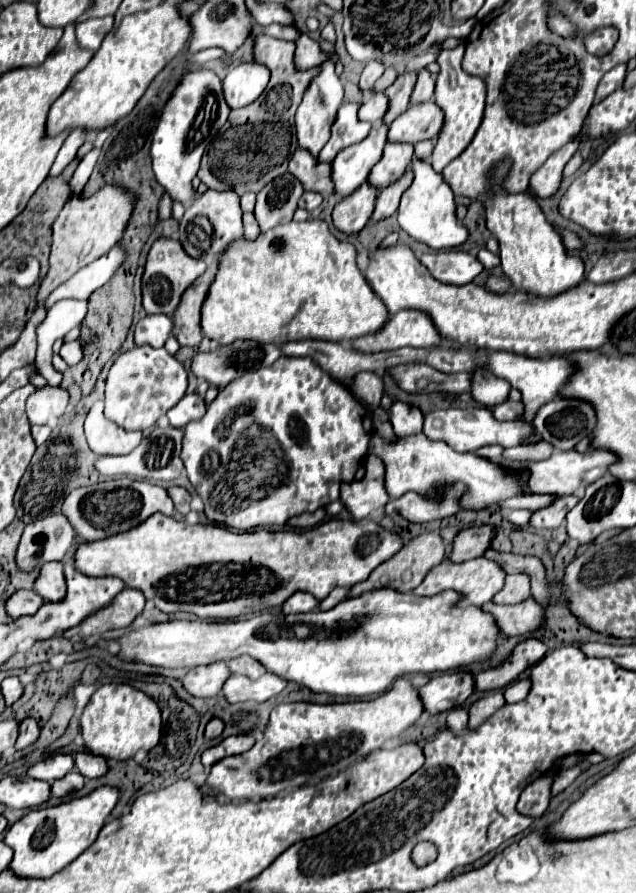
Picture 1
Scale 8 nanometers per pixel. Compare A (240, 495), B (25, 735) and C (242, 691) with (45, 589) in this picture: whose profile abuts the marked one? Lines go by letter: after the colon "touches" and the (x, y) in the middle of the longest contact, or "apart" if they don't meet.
A: apart
B: apart
C: apart

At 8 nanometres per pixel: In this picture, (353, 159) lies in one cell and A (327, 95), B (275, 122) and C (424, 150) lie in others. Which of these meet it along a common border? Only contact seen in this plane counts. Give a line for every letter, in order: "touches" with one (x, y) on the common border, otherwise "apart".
A: apart
B: apart
C: apart

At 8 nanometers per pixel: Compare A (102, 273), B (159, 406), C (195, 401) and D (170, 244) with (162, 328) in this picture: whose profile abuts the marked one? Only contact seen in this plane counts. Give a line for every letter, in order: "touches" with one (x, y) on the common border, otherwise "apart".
A: apart
B: touches (149, 344)
C: apart
D: touches (160, 312)

